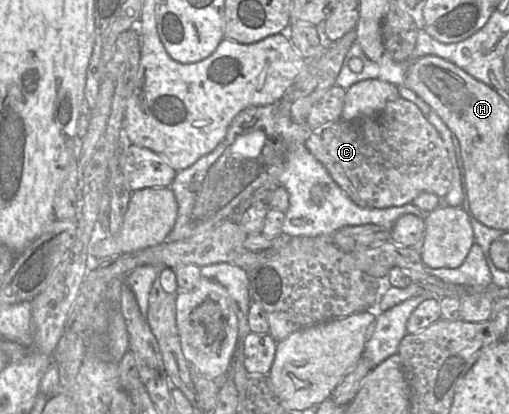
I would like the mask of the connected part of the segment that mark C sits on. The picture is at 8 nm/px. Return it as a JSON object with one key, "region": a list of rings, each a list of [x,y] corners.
{"region":[[[401,97],[387,102],[375,118],[359,122],[339,119],[313,130],[305,145],[339,187],[361,207],[402,206],[411,203],[422,192],[434,193],[443,198],[453,179],[453,166],[438,131],[414,103]]]}

